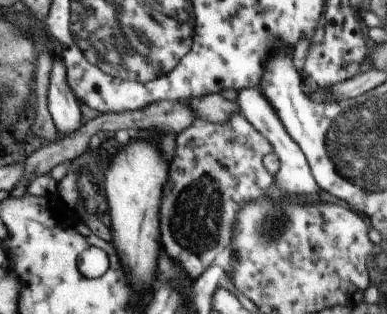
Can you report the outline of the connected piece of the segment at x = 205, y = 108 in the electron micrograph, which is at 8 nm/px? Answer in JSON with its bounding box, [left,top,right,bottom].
[181,94,238,123]

